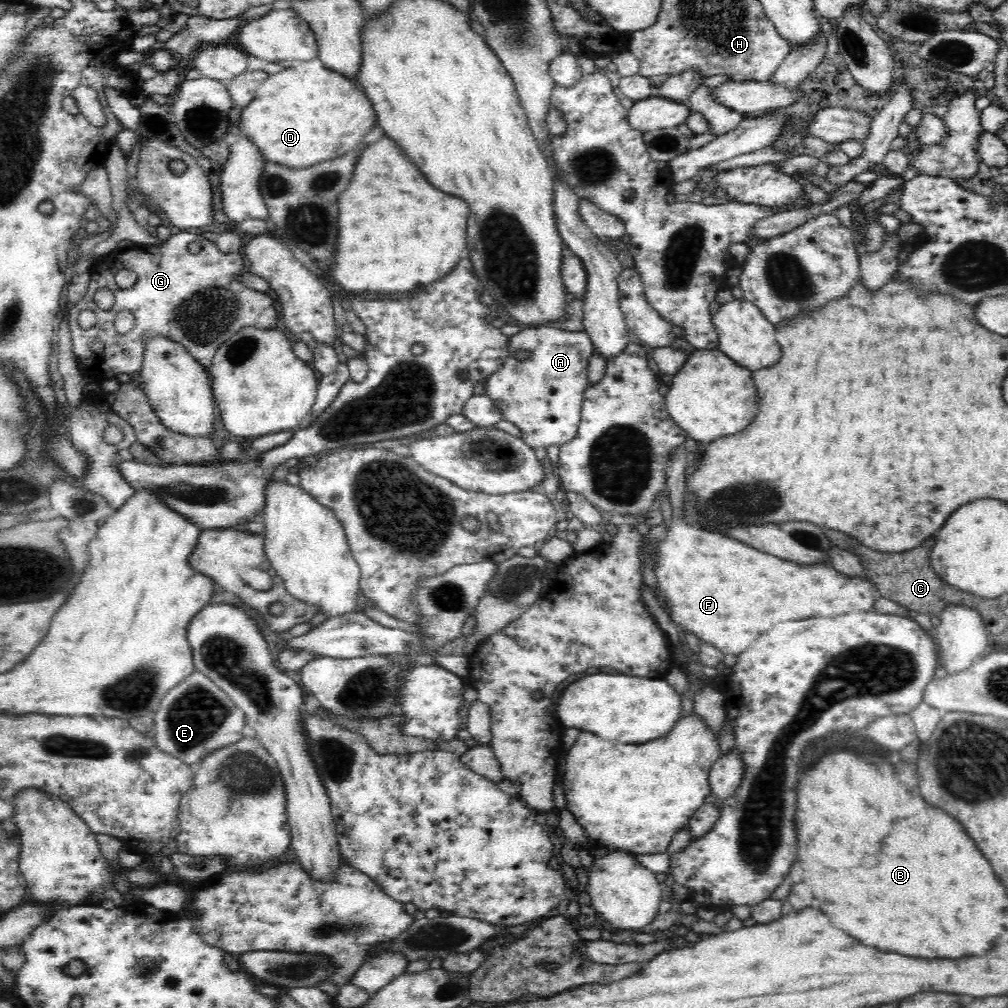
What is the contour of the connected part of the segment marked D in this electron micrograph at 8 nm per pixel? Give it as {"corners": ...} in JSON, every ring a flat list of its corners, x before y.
{"corners":[[319,57,312,60,290,58,287,61,294,62,290,63,290,66,297,65,269,75,255,91,253,101,243,107,240,118,241,134,245,134,260,149,265,160,293,169,314,166,322,160,338,158,356,148,360,140,377,124,377,116,371,100,354,86,352,80,348,80,354,76,346,76,322,66]]}

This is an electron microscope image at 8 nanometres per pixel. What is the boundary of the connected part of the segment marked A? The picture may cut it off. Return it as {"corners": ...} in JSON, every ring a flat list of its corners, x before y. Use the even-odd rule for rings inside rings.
{"corners":[[527,327,521,328,518,334,510,336,508,342,509,355,504,364,493,372,484,382,486,397,490,398,502,413,503,419,518,426,522,435,520,438,532,448,548,448,570,442,581,420,581,409,584,403,584,392,589,386,588,366,594,354,594,344,585,331,568,332,558,328],[516,350,528,350,530,356,520,360,512,356]]}

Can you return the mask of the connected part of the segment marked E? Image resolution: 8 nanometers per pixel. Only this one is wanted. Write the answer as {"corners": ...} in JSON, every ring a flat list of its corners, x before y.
{"corners":[[195,670,165,694,153,718,152,739,158,750,196,768,214,750,240,742,245,724,245,712,206,675]]}

